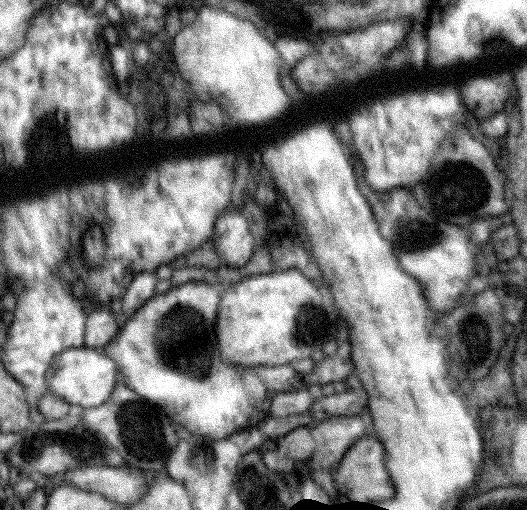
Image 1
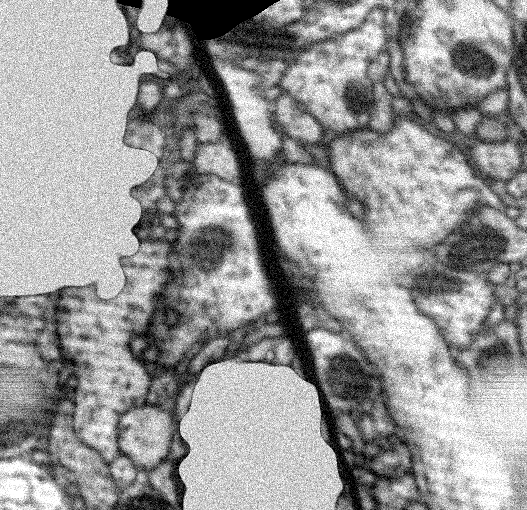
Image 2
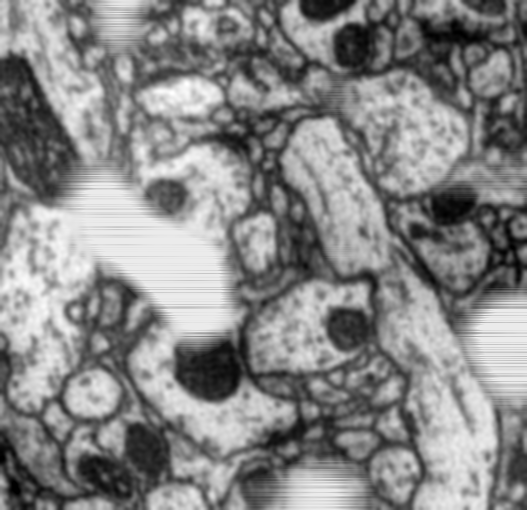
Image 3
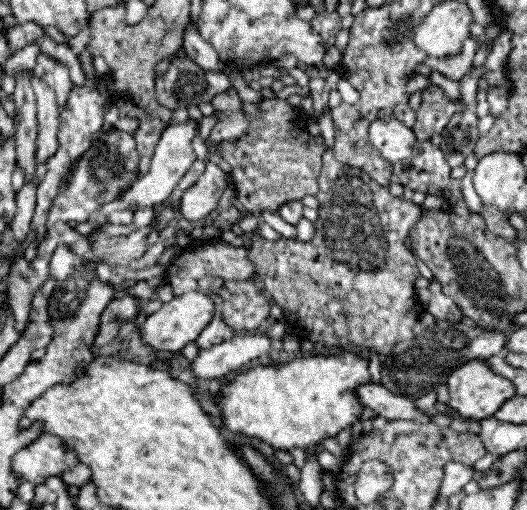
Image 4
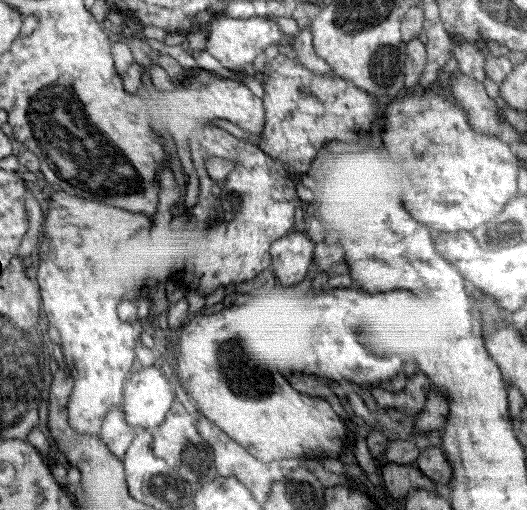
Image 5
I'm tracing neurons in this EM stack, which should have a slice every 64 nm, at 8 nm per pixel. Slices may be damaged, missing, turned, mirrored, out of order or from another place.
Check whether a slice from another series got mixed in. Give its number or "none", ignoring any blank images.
4

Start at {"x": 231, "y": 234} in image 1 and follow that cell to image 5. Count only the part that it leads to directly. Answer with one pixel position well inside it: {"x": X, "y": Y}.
{"x": 292, "y": 254}

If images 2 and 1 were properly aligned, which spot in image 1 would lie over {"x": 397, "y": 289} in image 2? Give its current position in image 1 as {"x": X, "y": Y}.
{"x": 381, "y": 240}

